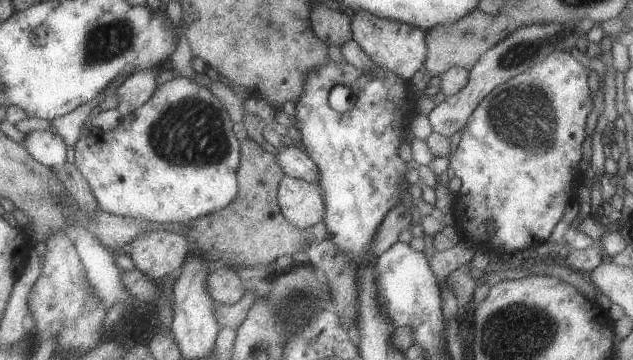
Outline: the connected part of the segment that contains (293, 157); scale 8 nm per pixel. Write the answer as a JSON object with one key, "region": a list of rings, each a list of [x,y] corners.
{"region":[[[299,143],[282,146],[276,151],[276,159],[282,166],[285,175],[305,179],[312,183],[320,182],[320,168]]]}

